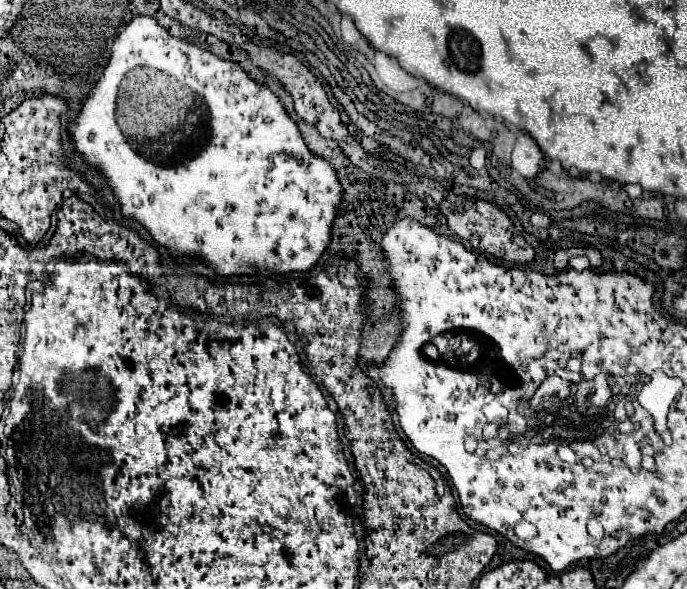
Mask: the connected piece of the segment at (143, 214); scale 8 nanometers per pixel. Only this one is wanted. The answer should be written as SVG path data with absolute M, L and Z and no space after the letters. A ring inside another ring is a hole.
M134 14L132 20L124 26L124 30L114 38L112 52L102 76L94 82L90 92L82 98L82 108L76 116L76 124L68 126L72 146L80 154L80 158L94 170L102 172L112 194L120 202L120 212L126 218L140 222L150 236L164 248L168 248L172 258L180 256L194 256L200 258L206 266L214 268L220 276L244 276L254 274L256 270L272 270L278 274L288 272L308 272L318 262L326 246L330 244L330 230L336 220L338 206L342 202L342 186L338 180L338 172L330 162L320 156L314 156L306 146L298 124L288 116L280 98L264 84L256 82L248 76L248 72L232 62L214 56L208 50L202 50L196 44L186 42L184 38L172 36L164 26L158 24L156 18ZM122 88L122 106L118 106L118 92Z

